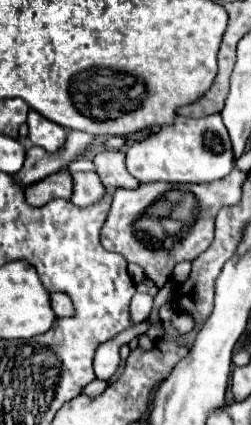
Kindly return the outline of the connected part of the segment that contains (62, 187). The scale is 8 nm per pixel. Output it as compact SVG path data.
M66 169L52 173L52 177L44 177L44 181L32 187L28 185L26 189L26 201L34 207L42 207L56 197L62 197L62 199L72 197L72 175Z

